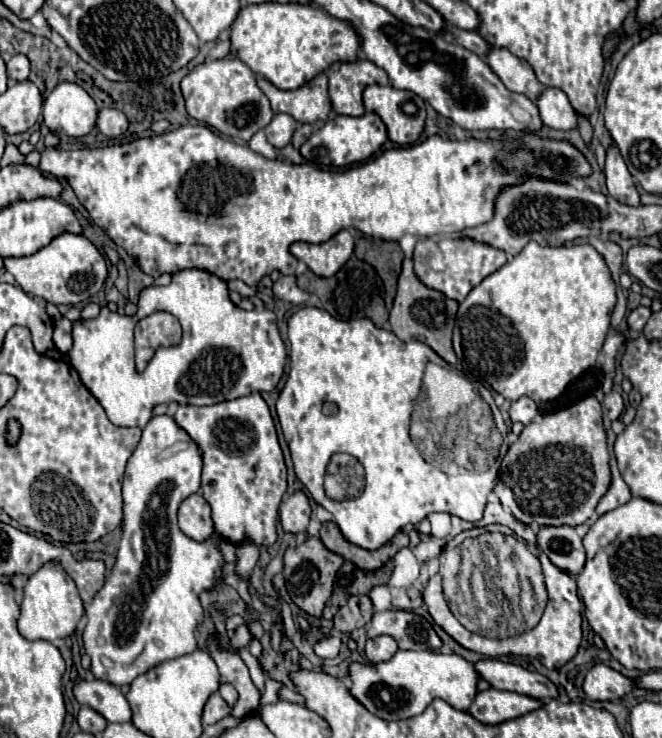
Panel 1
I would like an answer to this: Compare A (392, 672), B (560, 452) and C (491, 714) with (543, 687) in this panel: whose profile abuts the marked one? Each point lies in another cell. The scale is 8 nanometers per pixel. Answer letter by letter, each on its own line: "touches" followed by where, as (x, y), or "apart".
A: touches (477, 670)
B: apart
C: touches (519, 692)

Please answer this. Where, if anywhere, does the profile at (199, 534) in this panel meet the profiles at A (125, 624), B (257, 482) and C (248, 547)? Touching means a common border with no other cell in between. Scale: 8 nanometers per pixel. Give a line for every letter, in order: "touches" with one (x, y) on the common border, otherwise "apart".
A: touches (181, 529)
B: touches (210, 509)
C: apart

